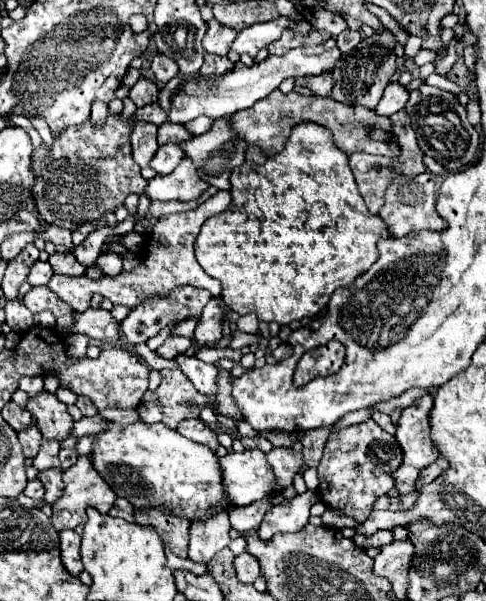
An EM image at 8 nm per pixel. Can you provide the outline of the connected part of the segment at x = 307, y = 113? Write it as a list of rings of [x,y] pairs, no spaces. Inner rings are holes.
[[[274,90],[270,96],[266,96],[266,100],[258,100],[258,104],[230,116],[228,122],[234,134],[238,134],[248,146],[258,146],[264,152],[264,156],[274,156],[276,152],[280,152],[284,148],[290,128],[300,122],[316,122],[320,126],[326,126],[334,134],[336,146],[348,156],[356,152],[366,152],[366,154],[382,154],[382,156],[394,158],[400,154],[400,146],[394,140],[378,142],[368,134],[368,128],[380,128],[390,132],[390,120],[386,116],[378,116],[374,110],[368,110],[362,106],[340,104],[332,98],[300,96],[296,92],[282,94],[280,90]]]

